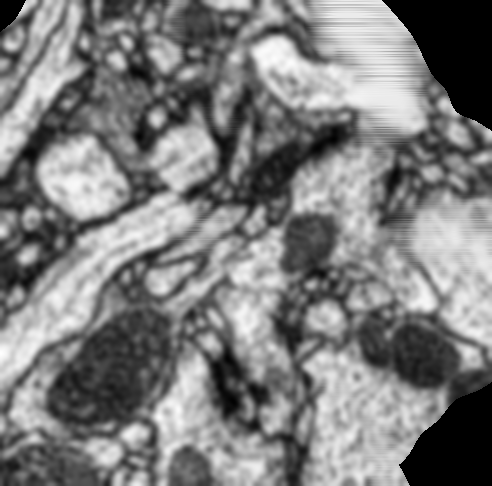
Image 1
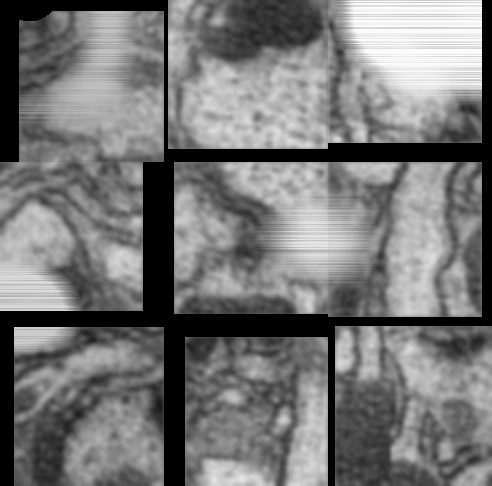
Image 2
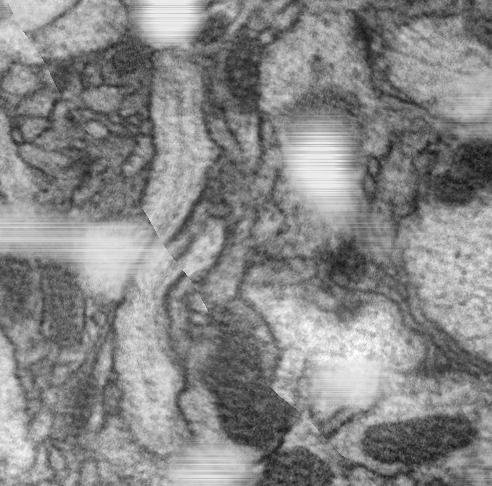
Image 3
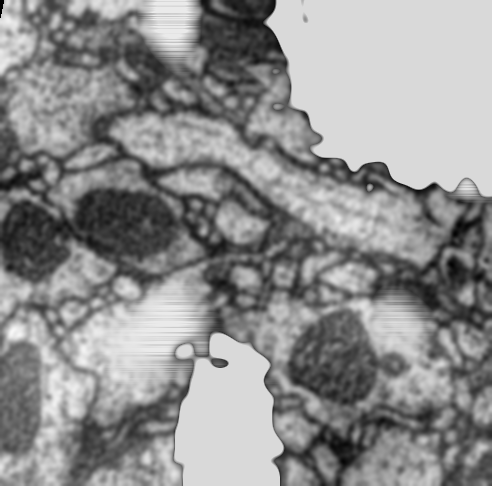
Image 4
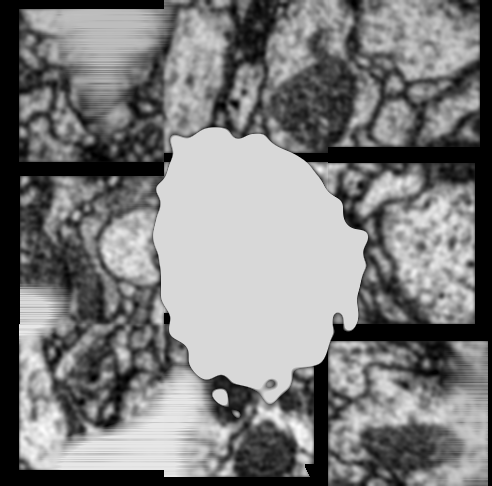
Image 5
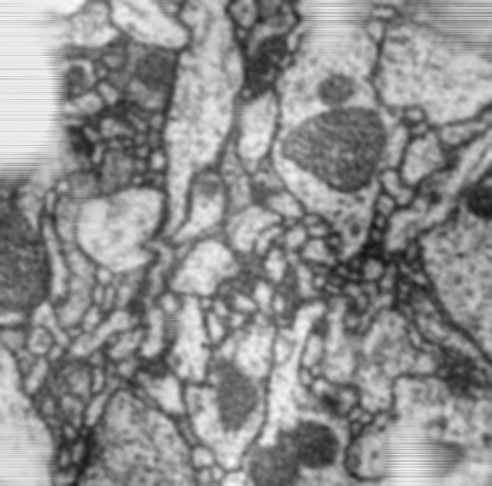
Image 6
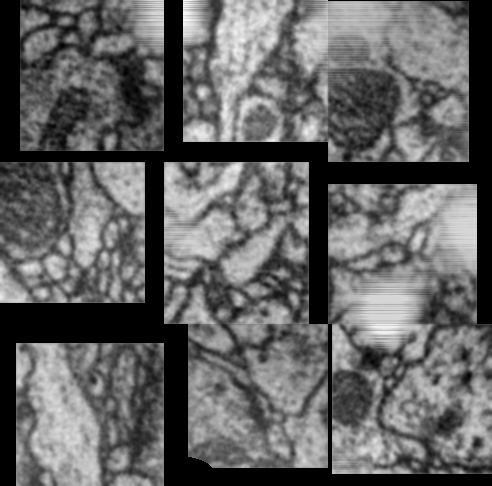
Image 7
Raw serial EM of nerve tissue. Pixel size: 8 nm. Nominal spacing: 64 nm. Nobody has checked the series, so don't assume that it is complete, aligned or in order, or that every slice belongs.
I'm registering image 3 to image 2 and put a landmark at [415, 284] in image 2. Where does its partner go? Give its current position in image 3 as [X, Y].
[154, 404]

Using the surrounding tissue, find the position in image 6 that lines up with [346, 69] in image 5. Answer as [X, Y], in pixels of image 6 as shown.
[373, 118]

